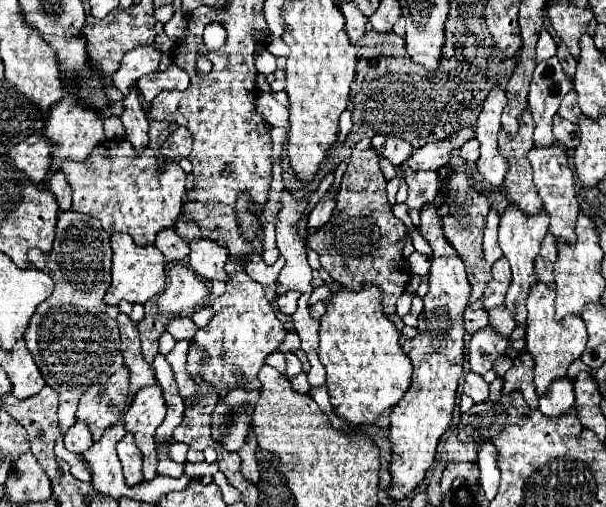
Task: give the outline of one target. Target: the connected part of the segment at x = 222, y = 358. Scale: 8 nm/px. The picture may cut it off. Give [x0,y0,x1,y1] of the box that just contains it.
[192,270,286,398]

